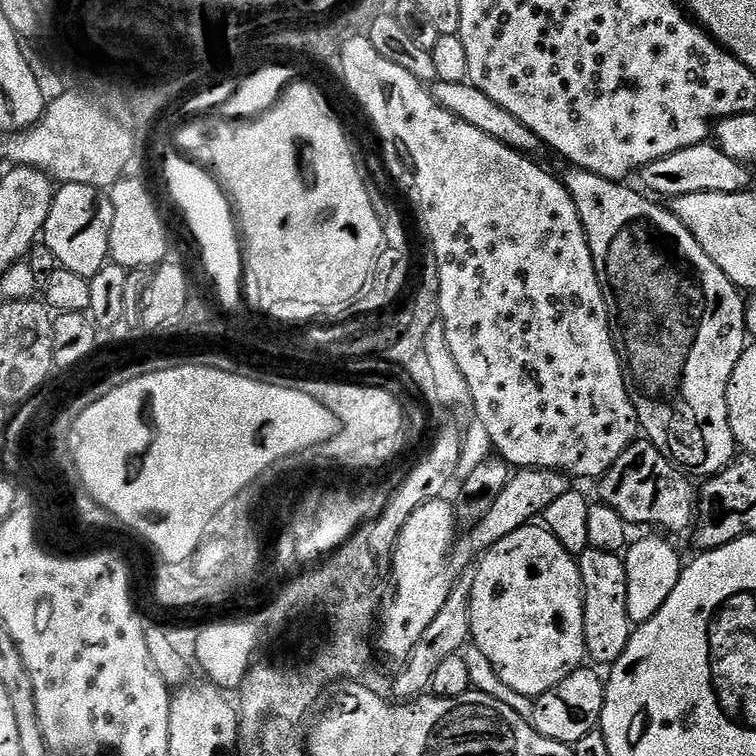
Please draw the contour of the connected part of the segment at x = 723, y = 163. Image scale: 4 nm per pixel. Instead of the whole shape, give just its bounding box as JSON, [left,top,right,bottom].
[638,142,752,198]

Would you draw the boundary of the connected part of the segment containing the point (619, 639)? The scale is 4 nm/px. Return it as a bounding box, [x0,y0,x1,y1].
[578,546,634,666]

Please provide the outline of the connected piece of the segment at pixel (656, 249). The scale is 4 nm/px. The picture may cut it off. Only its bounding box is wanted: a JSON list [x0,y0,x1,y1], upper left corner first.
[562,166,750,478]

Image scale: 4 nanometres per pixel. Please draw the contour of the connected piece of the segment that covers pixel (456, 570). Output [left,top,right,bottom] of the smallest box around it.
[374,468,570,661]

